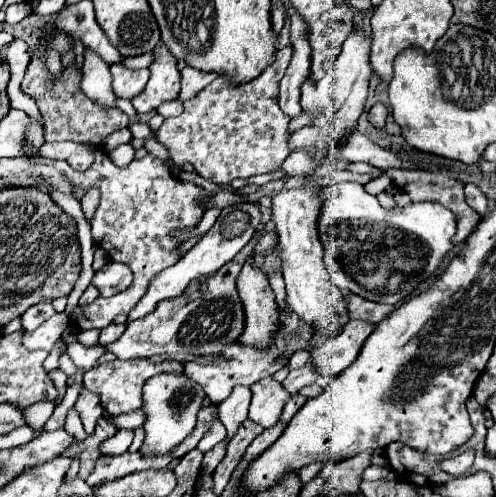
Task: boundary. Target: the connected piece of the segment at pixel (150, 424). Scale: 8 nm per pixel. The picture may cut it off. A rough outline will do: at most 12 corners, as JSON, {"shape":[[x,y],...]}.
{"shape":[[185,373],[143,385],[143,457],[195,429],[205,391]]}

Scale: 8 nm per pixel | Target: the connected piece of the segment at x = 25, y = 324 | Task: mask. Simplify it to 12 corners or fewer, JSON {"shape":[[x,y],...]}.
{"shape":[[53,301],[31,305],[21,315],[23,331],[35,331],[55,315]]}

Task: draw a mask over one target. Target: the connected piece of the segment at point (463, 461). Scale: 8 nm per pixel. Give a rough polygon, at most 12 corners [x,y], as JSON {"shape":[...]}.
{"shape":[[475,449],[439,461],[439,469],[463,475],[471,467]]}

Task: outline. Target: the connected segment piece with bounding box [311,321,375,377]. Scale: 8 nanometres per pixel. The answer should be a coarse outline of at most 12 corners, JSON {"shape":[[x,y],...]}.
{"shape":[[349,321],[311,353],[323,377],[337,377],[359,355],[375,323]]}

